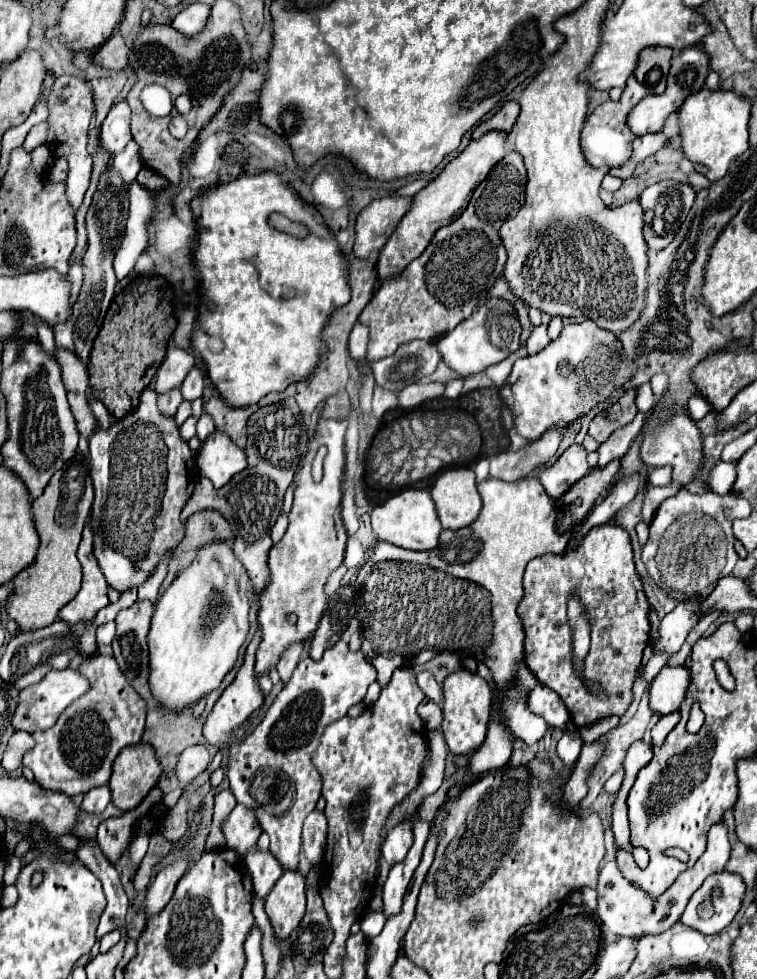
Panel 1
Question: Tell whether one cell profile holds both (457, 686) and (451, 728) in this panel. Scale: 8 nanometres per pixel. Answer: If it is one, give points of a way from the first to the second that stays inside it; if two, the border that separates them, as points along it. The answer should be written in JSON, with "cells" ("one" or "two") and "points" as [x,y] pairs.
{"cells":"one","points":[[455,725]]}

